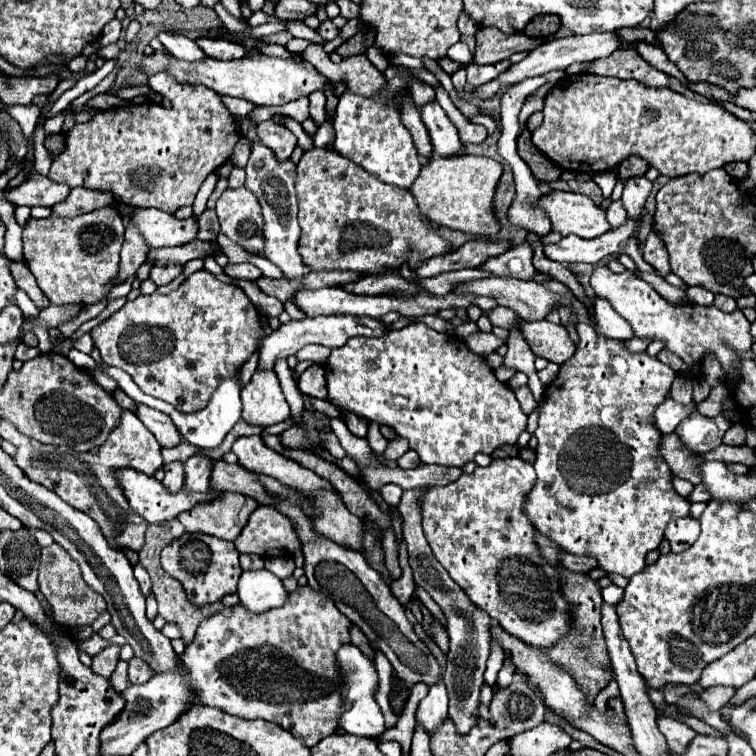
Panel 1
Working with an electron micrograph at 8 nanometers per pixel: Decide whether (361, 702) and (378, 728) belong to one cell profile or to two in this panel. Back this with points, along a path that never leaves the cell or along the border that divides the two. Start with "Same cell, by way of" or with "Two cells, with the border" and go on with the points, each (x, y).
Same cell, by way of (370, 715)

